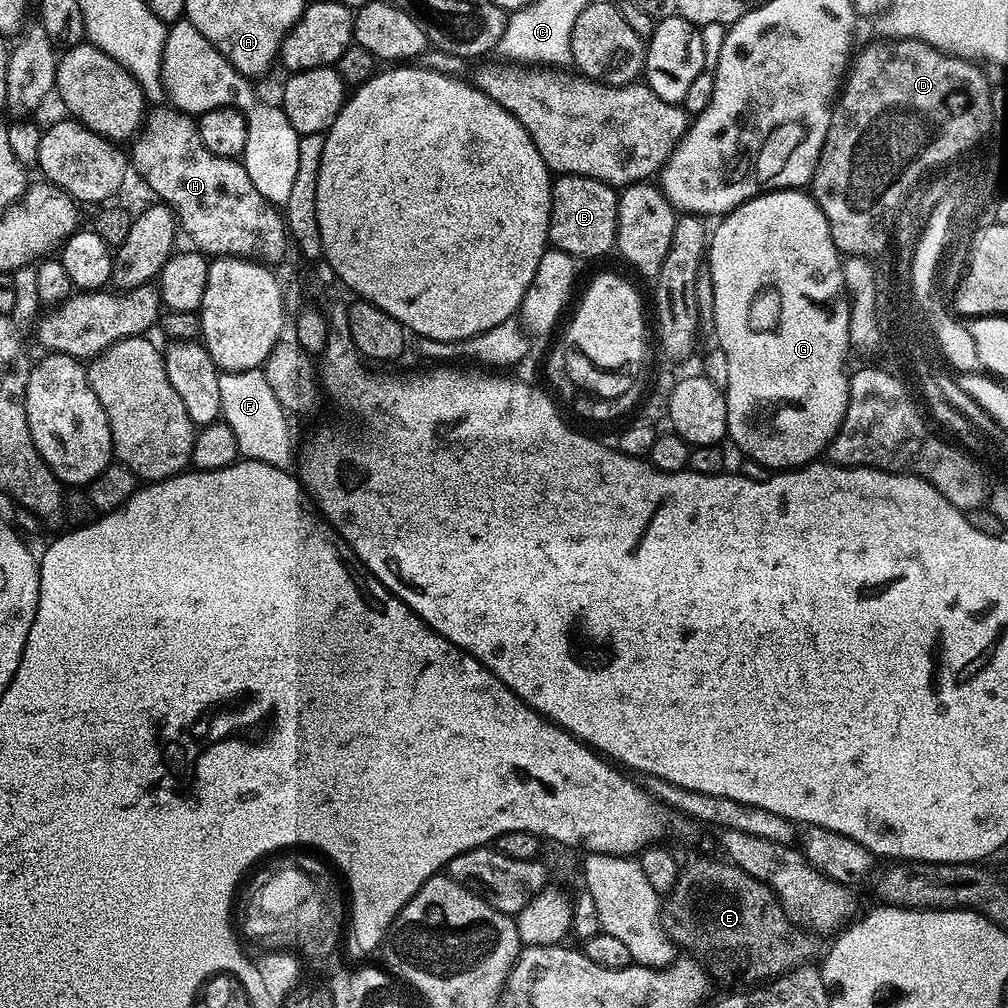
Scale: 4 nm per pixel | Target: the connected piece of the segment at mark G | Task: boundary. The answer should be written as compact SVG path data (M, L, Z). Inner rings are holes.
M777 190L765 192L745 204L740 204L733 212L727 213L719 221L716 229L711 229L710 243L706 249L706 260L711 265L714 284L714 310L710 319L716 324L715 343L726 354L730 369L728 387L723 389L728 403L728 436L749 460L756 460L769 470L791 470L803 468L806 464L819 461L827 453L828 445L838 433L846 418L848 405L849 369L848 364L848 327L850 326L850 303L848 293L844 290L844 260L841 252L834 246L826 214L816 205L816 201L804 190Z

